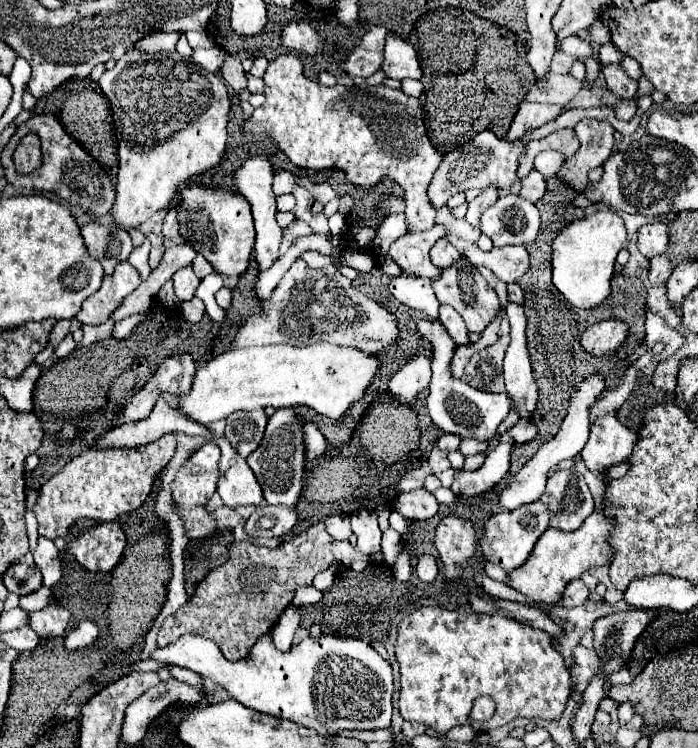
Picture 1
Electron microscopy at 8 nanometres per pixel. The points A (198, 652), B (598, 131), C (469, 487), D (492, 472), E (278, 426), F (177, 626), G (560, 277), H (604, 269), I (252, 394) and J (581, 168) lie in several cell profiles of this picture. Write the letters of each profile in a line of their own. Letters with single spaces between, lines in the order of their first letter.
A
B J
C D
E
F
G H
I

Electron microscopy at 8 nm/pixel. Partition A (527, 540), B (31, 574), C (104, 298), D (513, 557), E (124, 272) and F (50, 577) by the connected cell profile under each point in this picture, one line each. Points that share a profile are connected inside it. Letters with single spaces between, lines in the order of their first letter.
A D
B
C E
F

